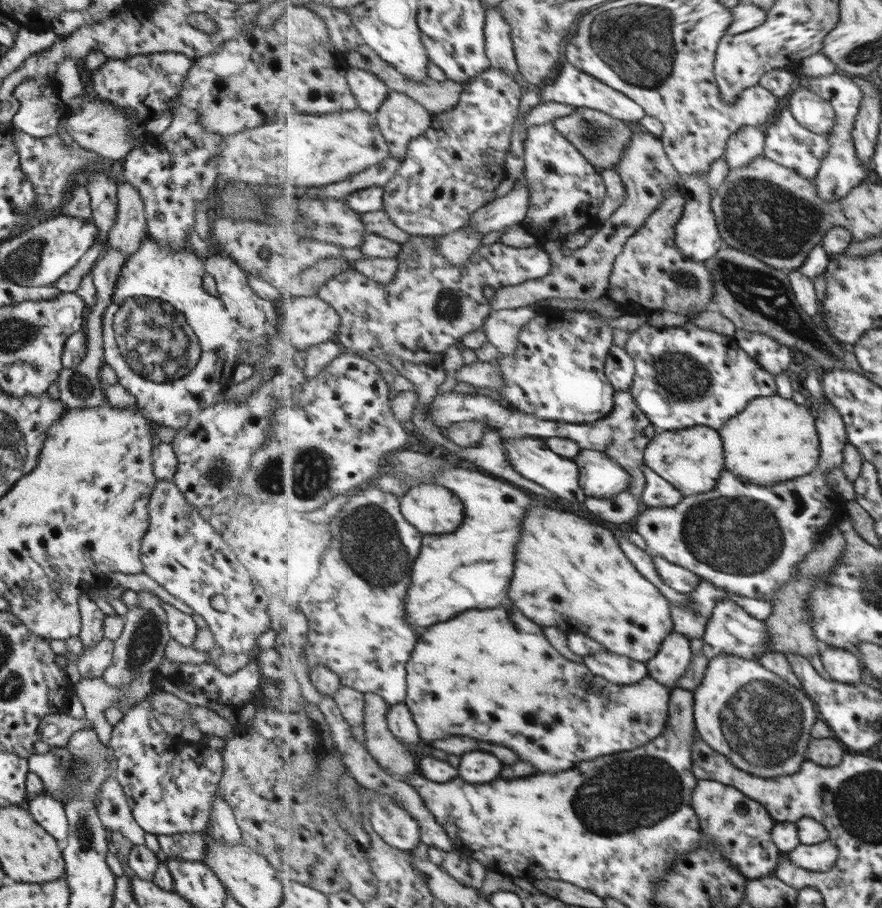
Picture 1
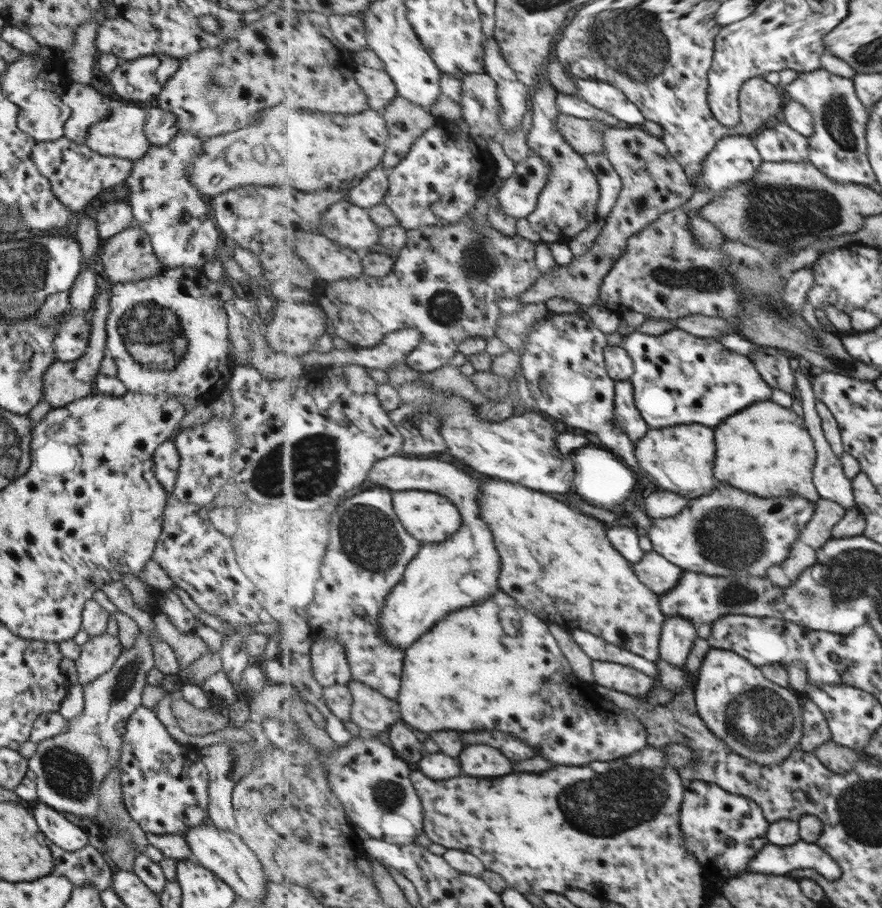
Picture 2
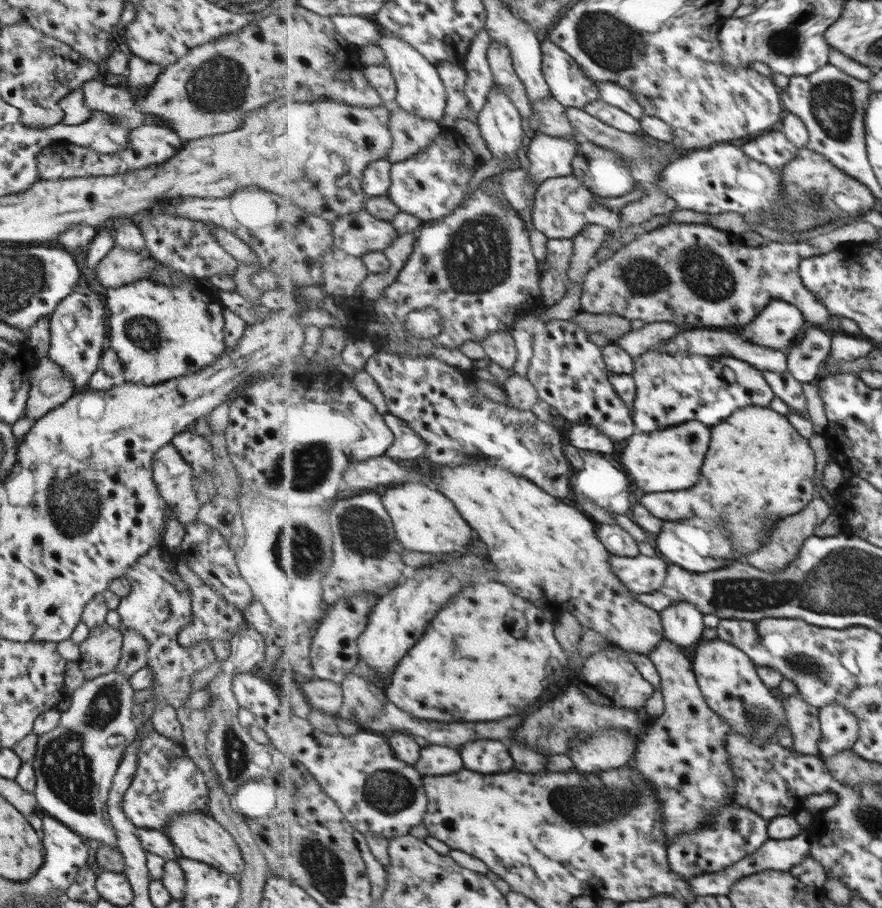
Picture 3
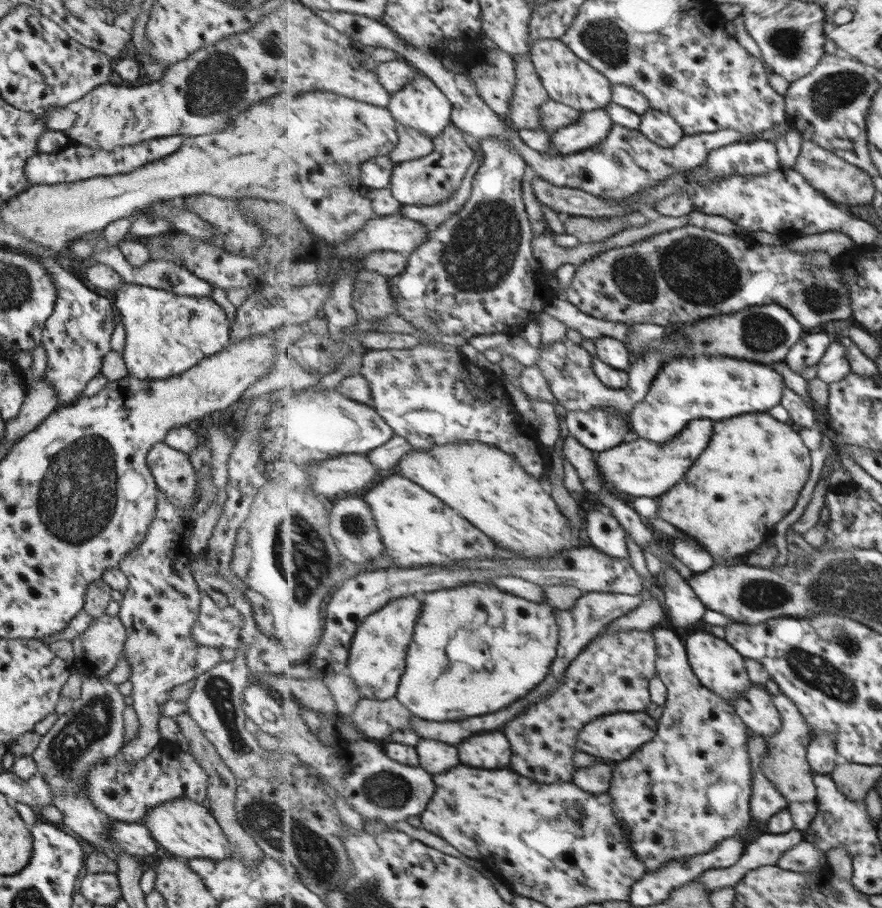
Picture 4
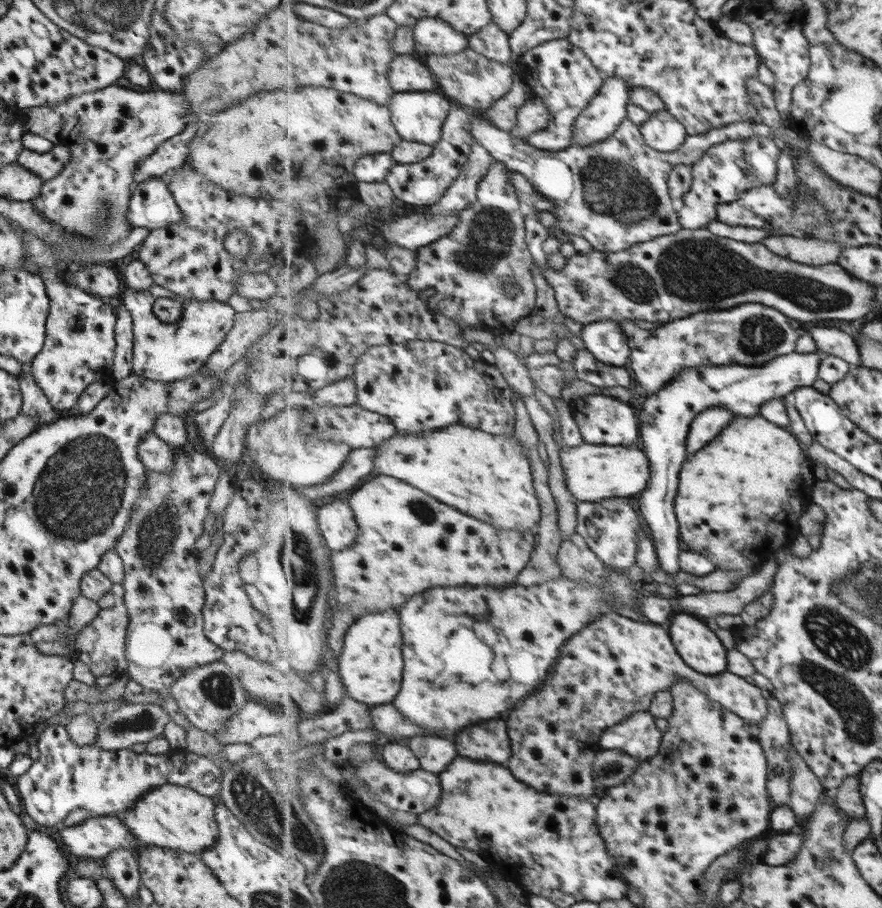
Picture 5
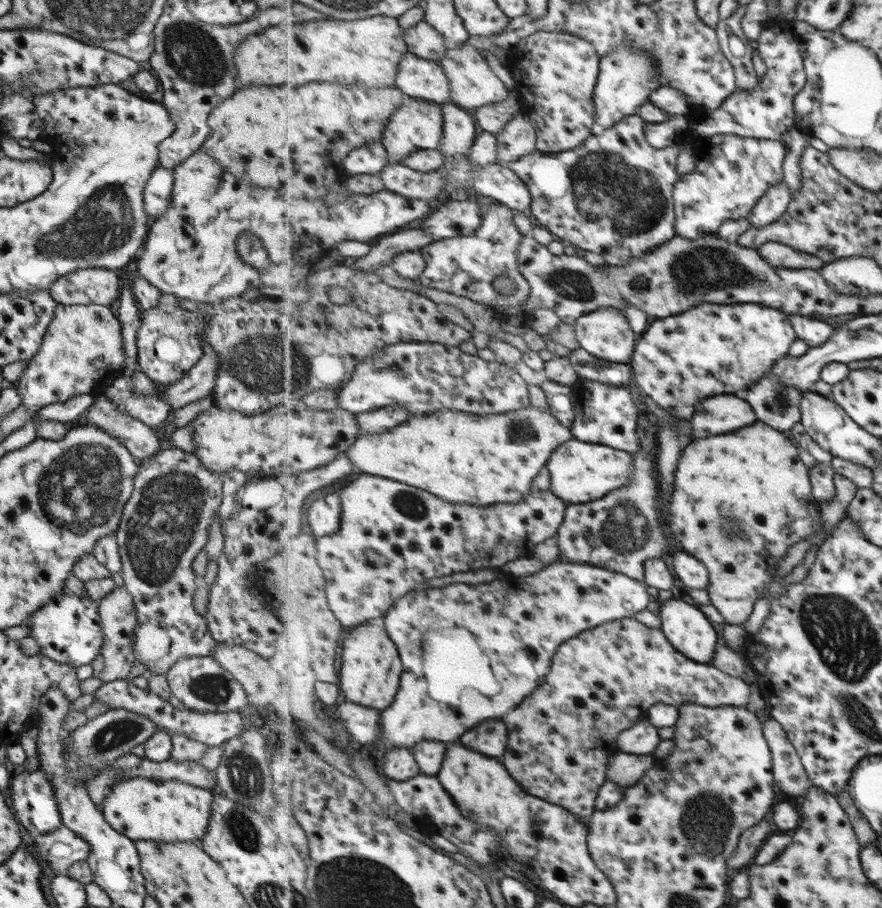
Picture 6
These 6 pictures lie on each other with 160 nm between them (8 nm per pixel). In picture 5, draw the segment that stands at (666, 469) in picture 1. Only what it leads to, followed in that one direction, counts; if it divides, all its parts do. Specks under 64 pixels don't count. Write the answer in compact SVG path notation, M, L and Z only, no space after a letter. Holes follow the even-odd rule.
M711 408L699 413L691 423L691 430L687 441L687 450L697 452L705 448L713 438L721 434L721 430L735 418L733 412L727 409ZM584 442L581 446L575 447L563 444L559 455L565 484L578 502L639 496L650 485L650 458L645 450L639 450L635 446L609 446Z

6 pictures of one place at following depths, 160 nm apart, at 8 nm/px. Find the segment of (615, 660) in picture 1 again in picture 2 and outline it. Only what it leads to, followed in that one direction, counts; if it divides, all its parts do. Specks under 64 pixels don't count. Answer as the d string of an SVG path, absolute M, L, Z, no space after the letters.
M593 661L592 667L595 683L634 695L635 698L646 698L646 694L654 688L654 678L632 666L616 662Z

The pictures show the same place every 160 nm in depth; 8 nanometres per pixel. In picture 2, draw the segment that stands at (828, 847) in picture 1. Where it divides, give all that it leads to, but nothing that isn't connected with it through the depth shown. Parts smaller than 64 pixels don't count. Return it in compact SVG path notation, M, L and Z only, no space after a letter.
M803 840L787 847L767 844L750 862L747 873L788 876L789 872L799 869L817 870L827 879L839 879L842 876L841 865L831 854L825 852L817 843Z

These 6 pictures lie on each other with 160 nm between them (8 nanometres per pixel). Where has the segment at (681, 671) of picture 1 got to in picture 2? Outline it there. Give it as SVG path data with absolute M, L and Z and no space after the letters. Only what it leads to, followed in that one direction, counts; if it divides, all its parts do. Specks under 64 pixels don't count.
M667 617L662 628L660 658L673 666L684 667L697 637L697 626L683 617Z

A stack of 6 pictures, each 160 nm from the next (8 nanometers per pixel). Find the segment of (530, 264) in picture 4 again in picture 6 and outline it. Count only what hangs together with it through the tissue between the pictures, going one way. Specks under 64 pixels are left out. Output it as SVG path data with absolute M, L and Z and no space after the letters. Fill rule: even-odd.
M503 203L483 204L482 225L476 230L474 235L441 239L424 246L421 251L426 257L427 264L426 269L422 272L422 276L418 279L419 283L427 288L445 291L457 296L465 296L471 300L491 306L494 310L497 310L498 306L507 306L521 311L522 304L529 300L531 296L532 286L519 270L518 250L525 235L517 225L515 220L516 213L515 209ZM501 274L513 279L517 285L517 289L506 297L497 293L495 288L493 288L495 278L501 276Z

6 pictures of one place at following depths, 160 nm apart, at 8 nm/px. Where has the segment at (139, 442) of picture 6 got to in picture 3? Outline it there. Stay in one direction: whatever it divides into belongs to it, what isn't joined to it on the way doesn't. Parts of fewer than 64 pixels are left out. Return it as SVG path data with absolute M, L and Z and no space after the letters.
M171 443L153 453L151 470L157 492L171 508L173 516L183 526L192 523L199 510L195 491L191 487L193 473Z

